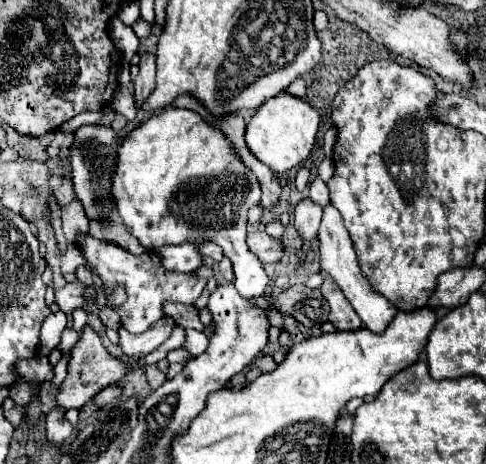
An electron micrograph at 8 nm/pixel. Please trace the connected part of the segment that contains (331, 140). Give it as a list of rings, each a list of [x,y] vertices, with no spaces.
[[[332,126],[332,128],[324,134],[324,146],[322,146],[328,158],[332,158],[332,150],[334,150],[336,140],[338,140],[338,130],[336,130],[336,126]]]

